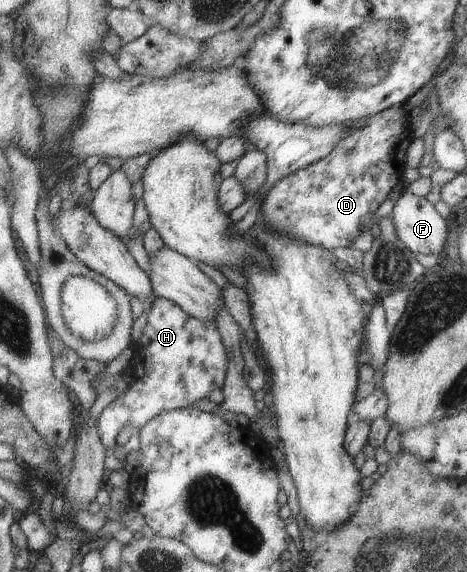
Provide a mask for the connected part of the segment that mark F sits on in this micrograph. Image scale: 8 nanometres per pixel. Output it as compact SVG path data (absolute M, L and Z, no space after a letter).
M408 190L400 192L394 200L392 213L390 214L396 237L414 254L436 255L443 251L445 243L445 220L433 209L425 197L413 195Z

